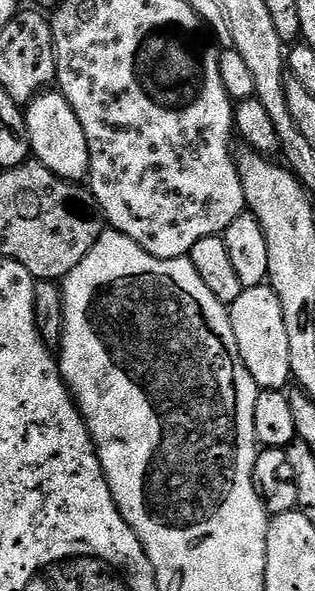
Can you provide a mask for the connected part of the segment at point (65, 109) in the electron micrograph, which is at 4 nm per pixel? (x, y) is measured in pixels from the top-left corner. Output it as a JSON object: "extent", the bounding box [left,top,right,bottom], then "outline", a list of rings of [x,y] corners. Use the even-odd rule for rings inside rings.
{"extent":[25,89,91,181],"outline":[[[48,89],[26,104],[25,114],[32,156],[57,177],[72,181],[86,180],[91,170],[89,145],[85,141],[85,129],[81,129],[81,121],[77,121],[77,113],[73,113],[67,98],[58,90]]]}

